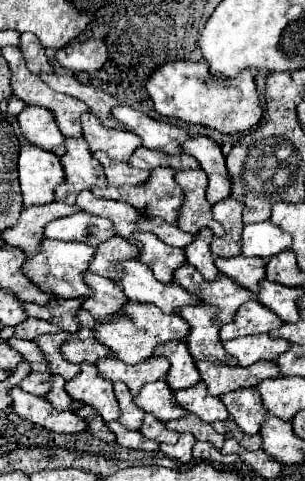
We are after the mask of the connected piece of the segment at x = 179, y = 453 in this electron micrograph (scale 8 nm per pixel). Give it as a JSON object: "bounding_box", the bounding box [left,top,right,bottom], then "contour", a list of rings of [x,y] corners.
{"bounding_box":[160,433,196,463],"contour":[[[182,433],[180,435],[180,441],[174,443],[174,445],[166,445],[166,443],[160,443],[160,451],[166,455],[166,457],[172,457],[180,463],[188,463],[192,461],[192,447],[194,447],[196,439],[194,435],[190,433]]]}

